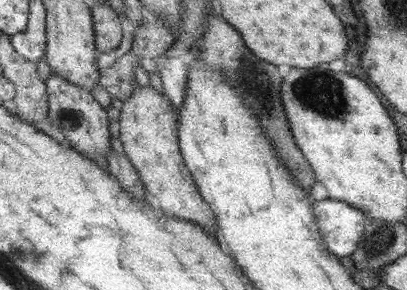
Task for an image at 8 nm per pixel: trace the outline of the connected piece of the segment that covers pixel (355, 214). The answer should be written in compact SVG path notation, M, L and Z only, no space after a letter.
M330 197L313 201L313 206L328 249L338 257L351 257L365 235L369 215L350 203Z

